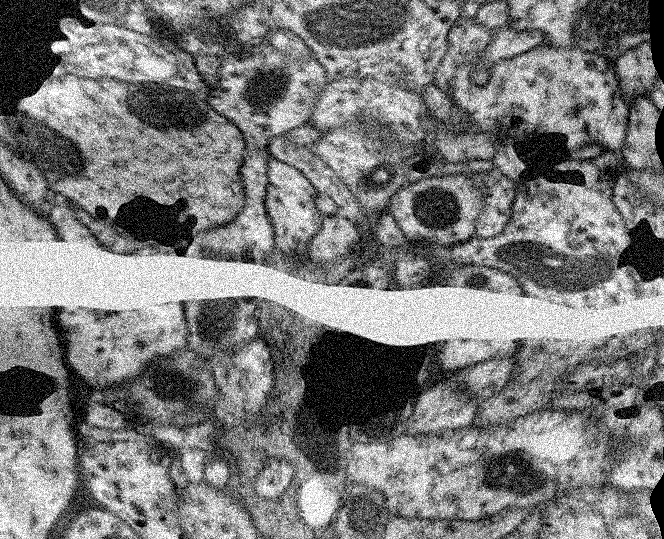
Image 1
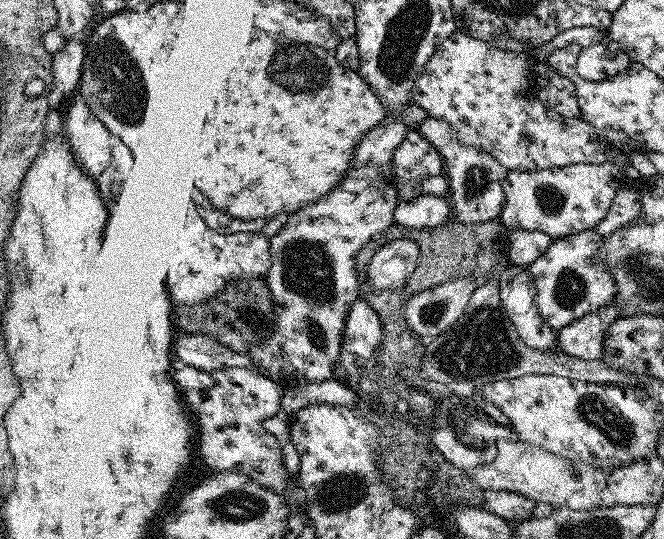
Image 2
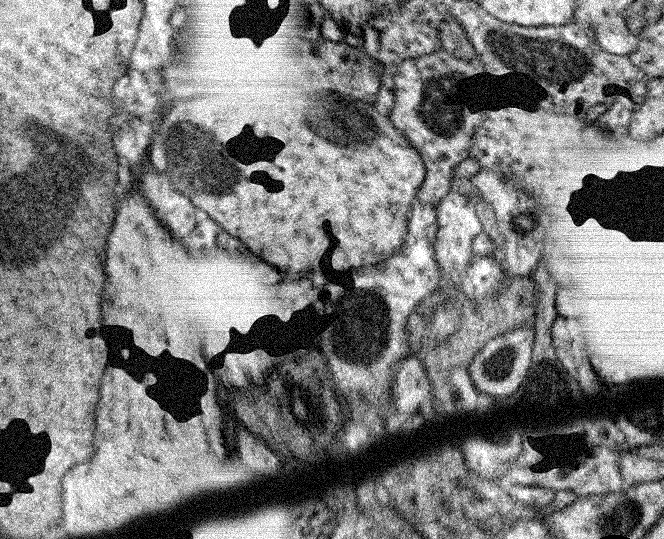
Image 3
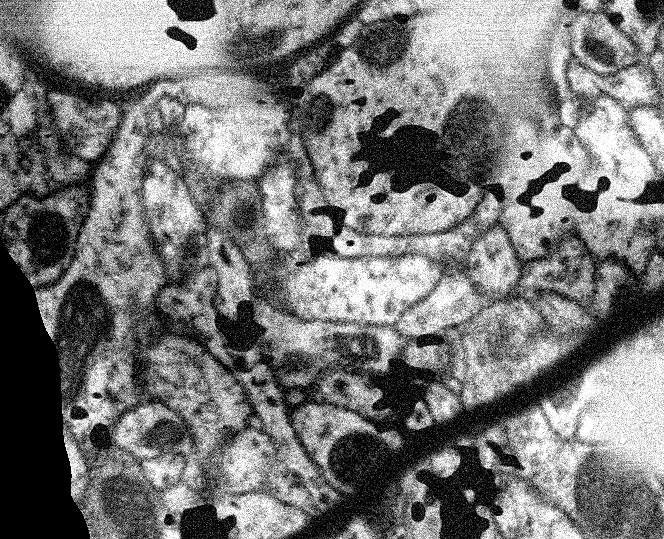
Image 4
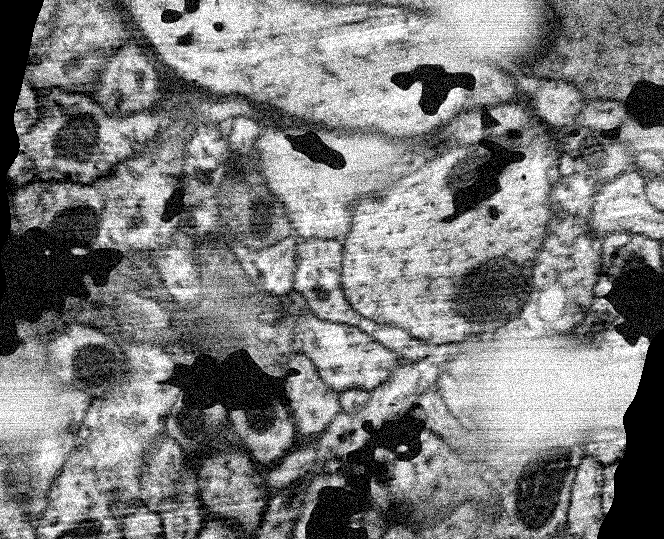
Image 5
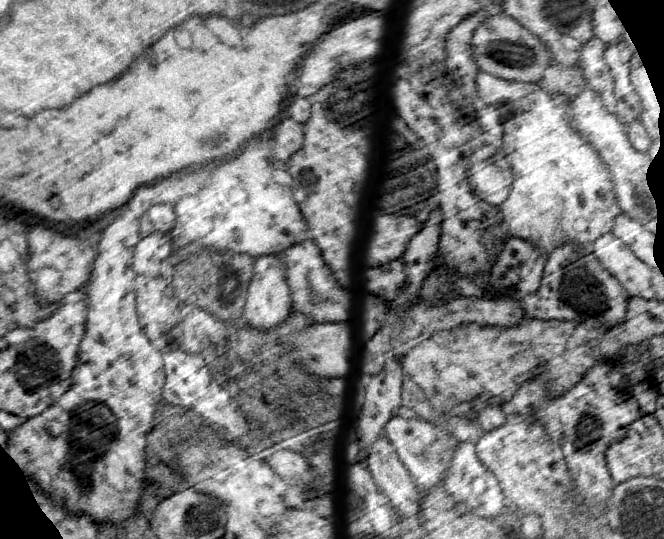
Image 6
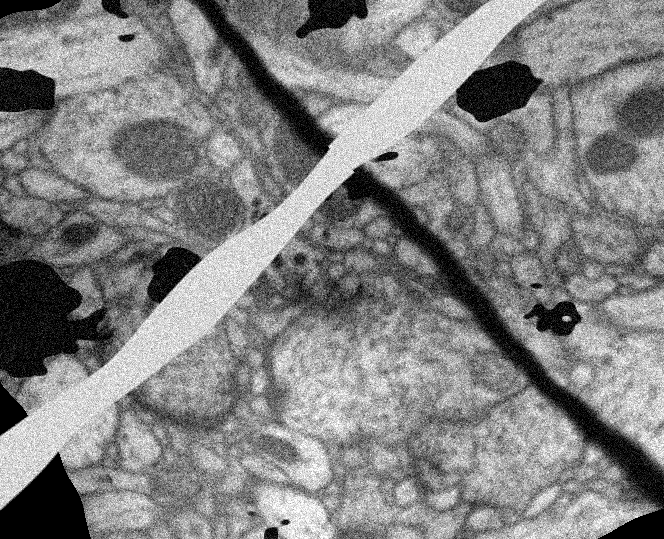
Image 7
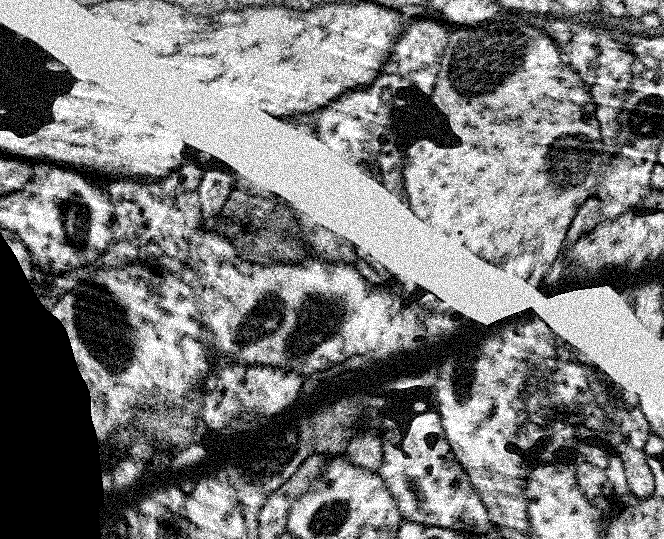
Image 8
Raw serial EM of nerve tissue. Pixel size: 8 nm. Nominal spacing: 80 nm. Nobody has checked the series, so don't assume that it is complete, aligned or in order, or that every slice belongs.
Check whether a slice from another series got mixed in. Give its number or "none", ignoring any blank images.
7

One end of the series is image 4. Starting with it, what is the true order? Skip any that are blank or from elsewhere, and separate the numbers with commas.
4, 6, 5, 1, 3, 2, 8

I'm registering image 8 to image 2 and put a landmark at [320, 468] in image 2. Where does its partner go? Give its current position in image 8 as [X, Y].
[121, 300]

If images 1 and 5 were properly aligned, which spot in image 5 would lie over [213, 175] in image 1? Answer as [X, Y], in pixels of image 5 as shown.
[397, 297]

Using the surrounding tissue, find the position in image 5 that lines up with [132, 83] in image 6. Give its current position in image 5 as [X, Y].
[332, 16]

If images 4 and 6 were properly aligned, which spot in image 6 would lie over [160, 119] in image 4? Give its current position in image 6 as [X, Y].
[147, 223]

